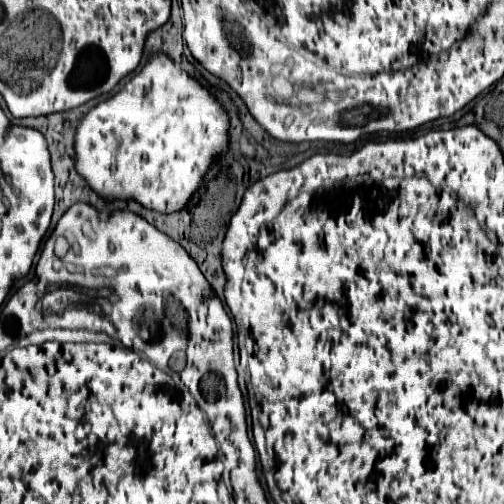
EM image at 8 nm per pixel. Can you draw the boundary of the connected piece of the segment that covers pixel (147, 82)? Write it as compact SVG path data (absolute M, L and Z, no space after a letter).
M158 51L142 71L132 77L114 97L100 101L78 123L74 133L74 167L88 187L106 201L136 201L146 209L158 213L176 213L186 209L202 177L210 165L228 151L230 117L222 103L202 87L186 71L178 69L174 61Z

